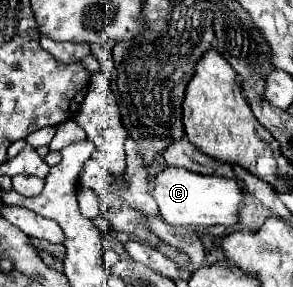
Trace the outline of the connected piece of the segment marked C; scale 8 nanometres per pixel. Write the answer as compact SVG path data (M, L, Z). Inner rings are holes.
M165 168L155 178L153 198L159 204L161 218L173 226L193 226L209 228L215 224L235 226L239 222L239 206L243 202L243 188L235 178L225 176L205 176L189 172L185 168Z

